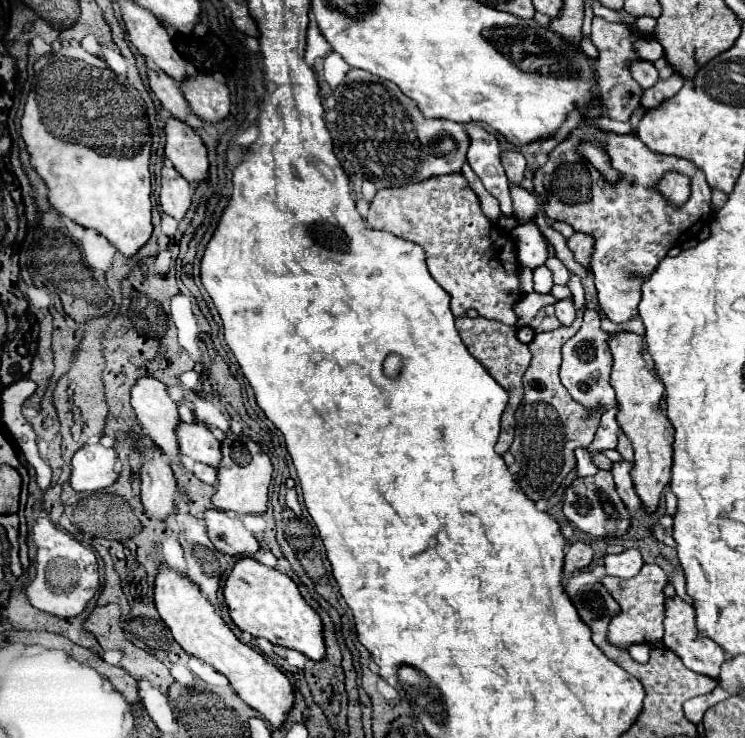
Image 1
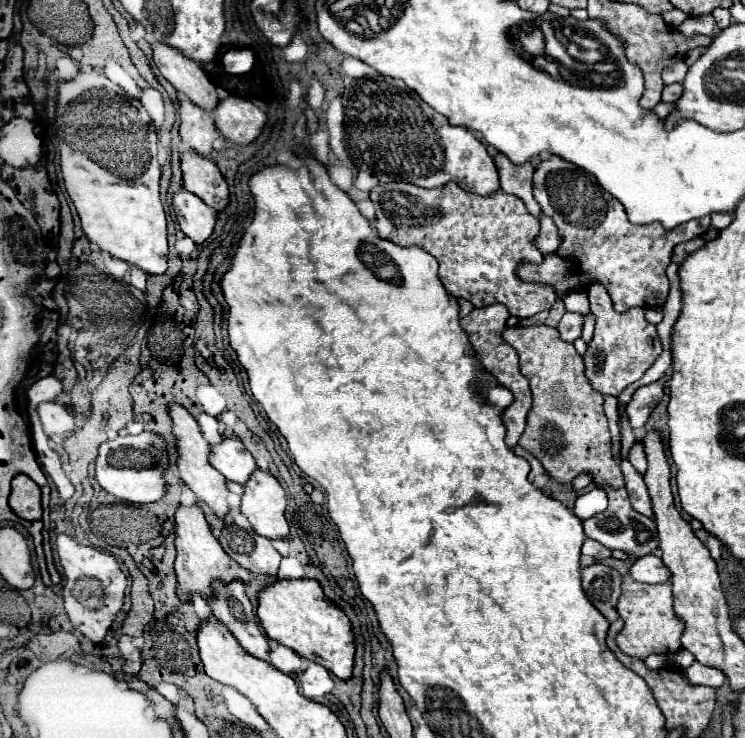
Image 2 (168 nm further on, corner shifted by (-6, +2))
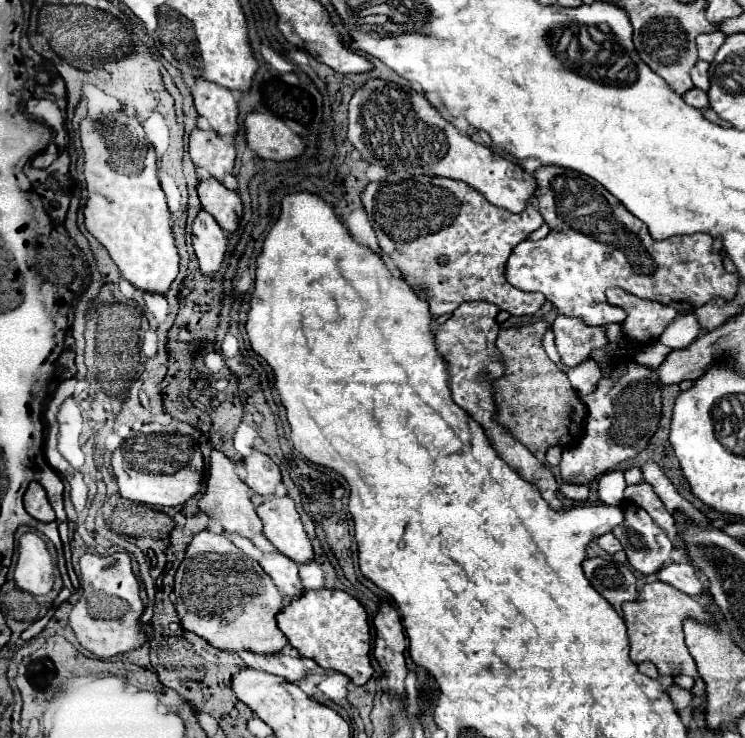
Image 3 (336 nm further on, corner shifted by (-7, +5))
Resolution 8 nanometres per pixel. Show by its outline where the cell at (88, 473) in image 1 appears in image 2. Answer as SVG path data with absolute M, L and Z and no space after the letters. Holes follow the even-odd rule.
M141 432L125 434L115 440L103 442L95 462L97 482L115 498L131 504L151 504L161 500L167 494L165 470L169 466L167 458L169 442L159 432Z

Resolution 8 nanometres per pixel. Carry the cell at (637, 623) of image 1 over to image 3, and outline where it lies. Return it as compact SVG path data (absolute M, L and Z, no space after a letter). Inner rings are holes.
M656 581L656 591L652 591L654 585L644 585L638 589L638 599L624 603L624 623L628 627L628 637L630 637L630 659L634 663L642 661L652 661L660 675L690 675L696 677L696 663L688 653L688 647L684 643L684 633L682 633L682 621L686 617L694 619L704 619L708 621L710 615L704 615L702 605L692 599L690 595L684 595L682 591L674 589L672 585L666 585L662 581Z

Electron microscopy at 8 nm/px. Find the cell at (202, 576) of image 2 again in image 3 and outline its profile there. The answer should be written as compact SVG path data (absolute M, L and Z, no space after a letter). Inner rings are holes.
M204 529L194 535L178 567L176 581L174 581L174 593L176 593L176 609L178 609L182 625L194 631L196 635L204 637L206 641L210 641L222 651L234 653L234 655L240 651L278 653L286 645L286 639L282 637L276 625L276 615L282 609L280 593L276 591L272 579L262 571L262 567L252 557L238 551L238 547L232 541L228 541L222 533Z

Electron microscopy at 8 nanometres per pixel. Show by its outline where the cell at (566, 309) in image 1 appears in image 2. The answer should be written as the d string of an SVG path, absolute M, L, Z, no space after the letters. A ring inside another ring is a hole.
M565 312L565 316L557 324L557 330L561 334L561 340L575 342L583 330L583 316L575 312Z

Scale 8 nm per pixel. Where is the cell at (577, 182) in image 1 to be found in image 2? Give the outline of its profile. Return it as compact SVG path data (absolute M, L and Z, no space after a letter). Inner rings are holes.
M551 156L537 166L533 176L533 196L543 214L559 228L561 244L553 254L545 254L541 264L521 262L517 276L525 282L549 284L561 298L573 290L587 290L593 280L599 280L599 284L607 288L617 312L625 312L635 306L663 308L669 294L665 268L671 262L673 248L705 234L711 222L707 216L681 224L675 230L665 230L657 222L649 226L635 226L627 220L621 202L601 190L593 174L587 174L557 156Z

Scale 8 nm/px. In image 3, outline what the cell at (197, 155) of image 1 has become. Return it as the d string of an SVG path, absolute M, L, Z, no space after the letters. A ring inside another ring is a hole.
M198 179L198 197L206 211L214 215L218 225L226 231L236 231L242 215L242 201L234 191L228 191L218 179Z

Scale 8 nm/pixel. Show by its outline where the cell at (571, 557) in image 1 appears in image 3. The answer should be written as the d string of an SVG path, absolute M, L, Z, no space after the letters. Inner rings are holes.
M604 533L604 535L600 535L600 537L596 539L596 543L598 543L600 549L604 549L604 551L610 553L610 555L614 555L616 551L622 549L622 545L618 543L618 539L616 539L612 533Z

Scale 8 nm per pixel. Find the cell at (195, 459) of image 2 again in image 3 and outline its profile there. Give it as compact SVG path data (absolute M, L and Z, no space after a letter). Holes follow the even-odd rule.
M212 447L210 459L208 459L208 471L204 479L204 491L198 495L198 507L208 517L216 517L226 531L236 531L244 537L252 537L254 533L262 531L262 523L254 511L254 505L250 503L250 489L240 481L232 461L218 449Z

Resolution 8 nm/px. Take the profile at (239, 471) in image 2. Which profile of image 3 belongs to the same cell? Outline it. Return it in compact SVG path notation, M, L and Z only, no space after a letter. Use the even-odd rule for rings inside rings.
M254 451L250 457L242 459L242 467L244 467L242 481L254 493L264 497L274 495L276 485L280 483L280 469L268 455Z

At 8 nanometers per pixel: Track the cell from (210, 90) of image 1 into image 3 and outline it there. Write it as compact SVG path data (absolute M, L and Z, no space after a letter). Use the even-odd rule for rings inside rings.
M252 111L244 115L244 137L246 145L264 159L292 159L304 149L300 137L286 127L278 117L264 111Z

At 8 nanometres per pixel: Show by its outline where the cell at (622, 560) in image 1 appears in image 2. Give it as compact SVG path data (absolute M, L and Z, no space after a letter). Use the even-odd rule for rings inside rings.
M653 554L637 558L637 562L633 562L633 566L631 566L631 576L633 576L633 580L645 582L645 584L671 582L669 568L663 564L663 560L659 556L653 556Z

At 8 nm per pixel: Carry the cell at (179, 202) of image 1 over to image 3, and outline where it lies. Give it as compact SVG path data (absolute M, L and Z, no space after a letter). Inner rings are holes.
M200 209L192 221L192 247L202 273L212 275L218 271L226 251L226 239L228 233L214 221L214 217L206 209Z

